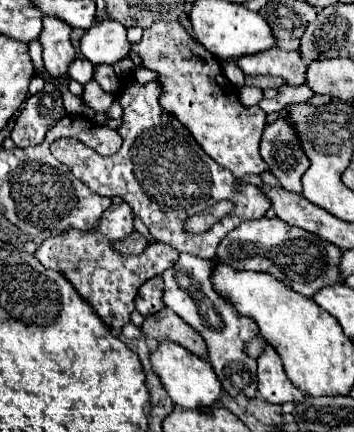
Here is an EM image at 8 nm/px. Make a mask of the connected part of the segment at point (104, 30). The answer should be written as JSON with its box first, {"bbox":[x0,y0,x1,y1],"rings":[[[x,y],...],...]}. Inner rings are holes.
{"bbox":[80,22,132,64],"rings":[[[102,22],[92,26],[80,40],[80,52],[92,64],[110,64],[124,60],[132,50],[126,28],[118,22]]]}

